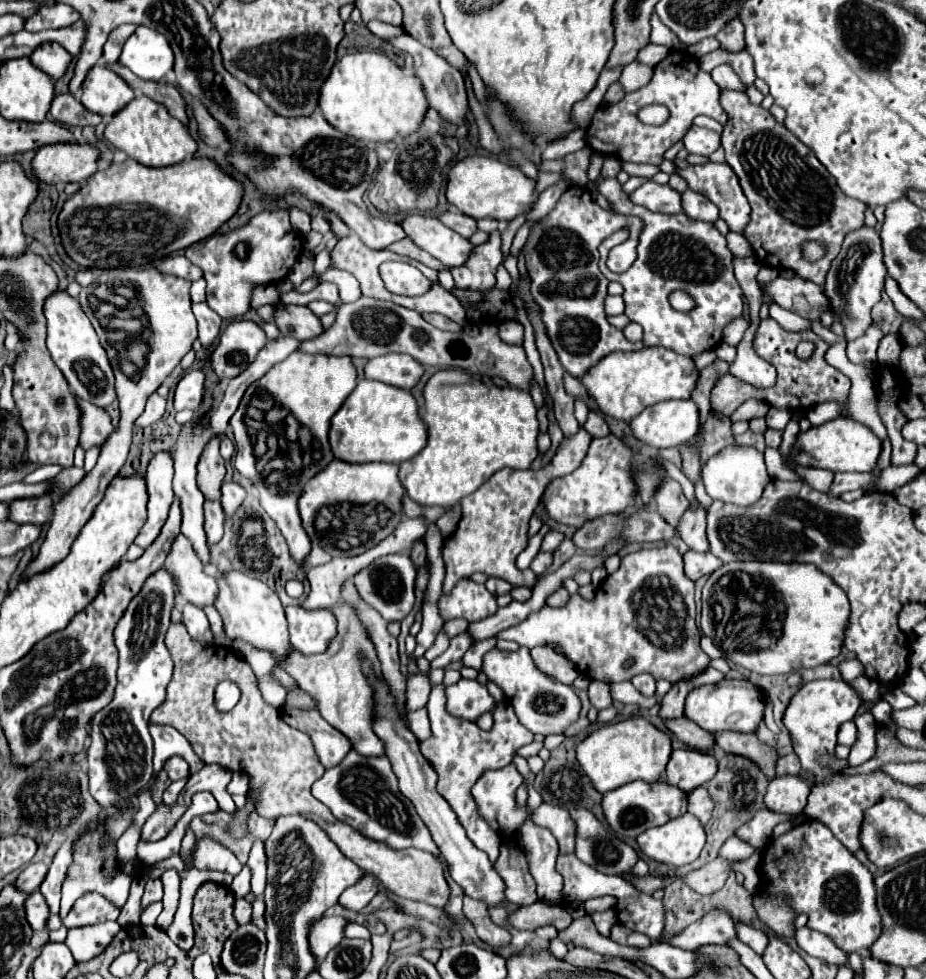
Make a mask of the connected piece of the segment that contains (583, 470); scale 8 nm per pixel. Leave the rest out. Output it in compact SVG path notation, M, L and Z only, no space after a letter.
M616 435L592 439L580 467L566 477L550 481L542 501L546 503L546 511L552 519L576 529L580 529L590 519L622 513L634 507L638 503L638 487L634 481L632 451L624 447Z

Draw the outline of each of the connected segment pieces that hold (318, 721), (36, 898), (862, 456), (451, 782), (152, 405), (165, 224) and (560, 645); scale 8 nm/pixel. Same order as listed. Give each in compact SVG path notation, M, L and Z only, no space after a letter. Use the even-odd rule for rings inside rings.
M284 707L284 721L292 727L298 727L300 731L306 731L310 739L314 739L314 747L326 769L338 765L352 749L350 739L346 739L346 735L340 731L334 731L334 727L330 727L330 723L326 723L318 711Z
M34 891L34 893L30 893L26 897L24 909L26 909L26 921L28 921L28 925L34 931L44 929L44 923L50 917L50 909L46 907L46 901L42 899L42 893L40 891Z
M838 417L820 427L810 427L806 433L800 433L798 441L794 445L792 457L800 465L820 467L820 469L828 469L832 473L838 473L838 471L866 473L876 467L880 451L882 451L882 441L870 431L870 427L866 427L860 421L854 421L850 417Z
M436 685L430 693L428 701L428 717L432 723L432 737L420 743L420 753L426 757L426 761L432 765L432 769L438 775L438 793L448 801L450 809L456 813L460 825L466 829L466 835L470 841L488 853L490 861L494 863L500 855L500 839L490 831L490 825L478 815L474 815L474 803L470 803L470 787L476 783L478 775L486 769L498 769L508 763L512 763L514 751L518 751L522 745L532 743L534 735L522 727L518 717L514 715L514 709L508 703L500 703L494 711L494 727L490 731L482 731L472 721L462 721L458 717L446 715L446 701L444 701L444 685Z
M158 393L150 395L144 413L136 419L136 425L138 425L138 427L146 427L146 425L150 425L150 423L156 423L156 421L164 415L164 407L166 407L166 399L164 399L164 397L160 397Z
M134 159L112 163L106 171L94 173L84 187L68 197L58 215L60 239L66 255L84 269L120 269L120 267L148 267L154 259L162 259L172 251L186 249L200 239L210 237L222 223L226 223L240 205L242 185L224 175L224 171L210 159L188 159L178 167L152 169L142 167Z
M674 545L640 549L636 553L624 555L620 569L600 583L592 601L586 601L580 595L572 595L566 607L554 609L546 605L542 611L528 615L528 619L524 619L520 625L496 633L496 639L516 641L528 649L552 643L556 645L556 651L566 657L582 677L604 683L630 681L638 673L650 673L654 679L668 679L674 683L686 675L702 671L702 667L708 667L710 661L710 657L700 649L694 607L694 581L686 577L682 557ZM628 661L632 661L630 667L626 667Z

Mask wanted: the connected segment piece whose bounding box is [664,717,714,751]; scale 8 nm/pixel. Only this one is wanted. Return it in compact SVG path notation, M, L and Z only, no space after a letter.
M688 717L680 719L668 719L664 723L680 741L684 741L688 747L698 751L710 751L714 747L714 737L708 731L702 731L694 721Z

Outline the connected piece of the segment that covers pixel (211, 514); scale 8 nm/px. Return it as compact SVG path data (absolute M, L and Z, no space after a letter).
M214 501L214 503L204 503L204 515L206 515L206 523L204 523L204 529L206 529L206 541L208 545L216 545L222 535L224 535L224 511L220 507L220 501Z

